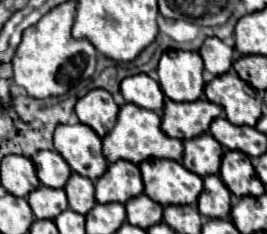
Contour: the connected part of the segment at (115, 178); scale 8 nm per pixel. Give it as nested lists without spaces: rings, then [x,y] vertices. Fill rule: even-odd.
[[[126,160],[110,164],[106,174],[96,182],[96,200],[100,204],[110,204],[110,202],[126,204],[128,200],[140,194],[144,194],[140,168]]]

